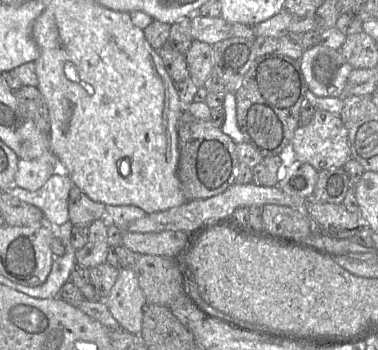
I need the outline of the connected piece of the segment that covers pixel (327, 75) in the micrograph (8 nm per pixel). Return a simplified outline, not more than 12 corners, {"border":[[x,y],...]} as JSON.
{"border":[[317,44],[299,62],[315,96],[344,96],[354,68],[340,50]]}

